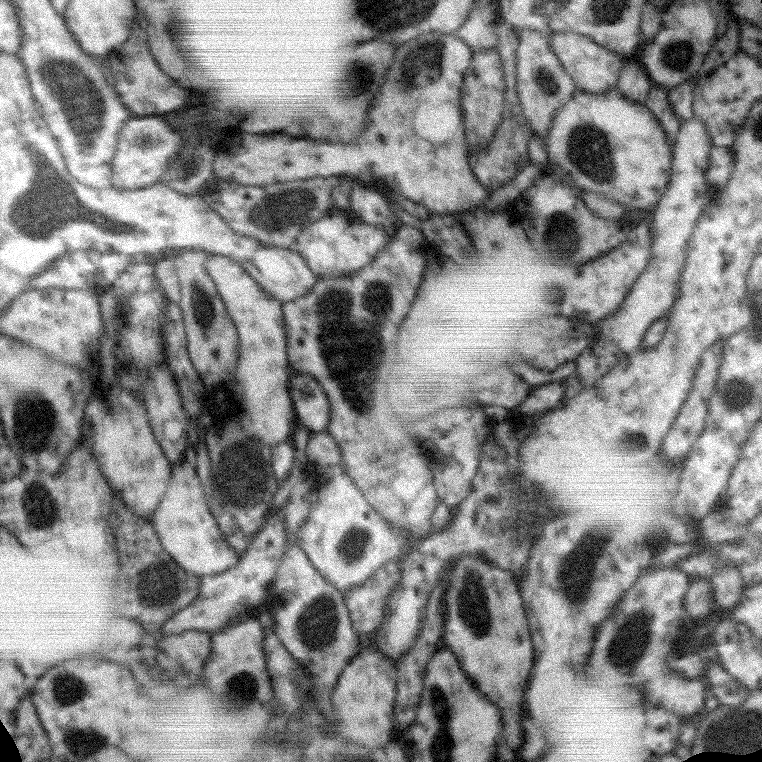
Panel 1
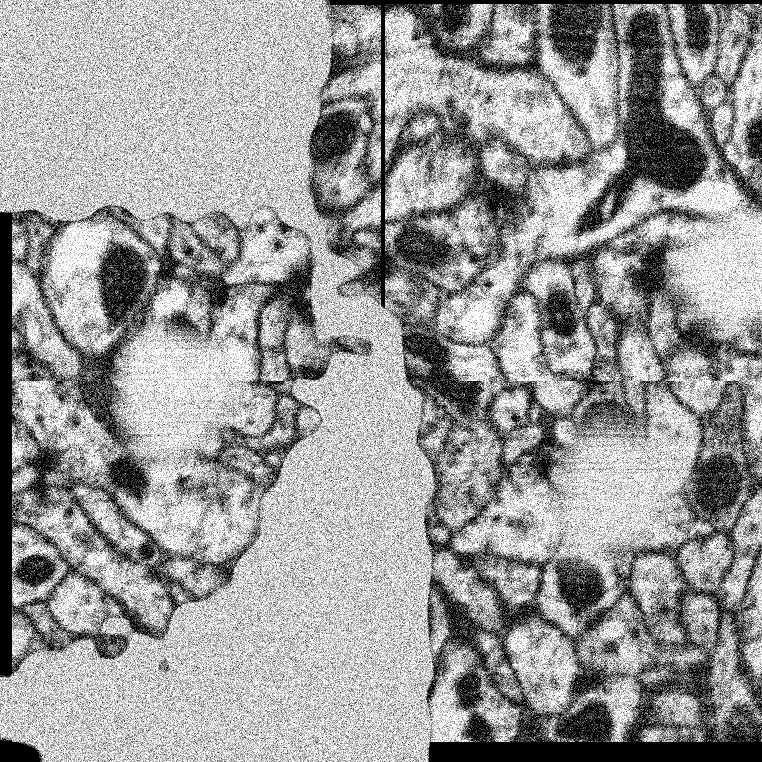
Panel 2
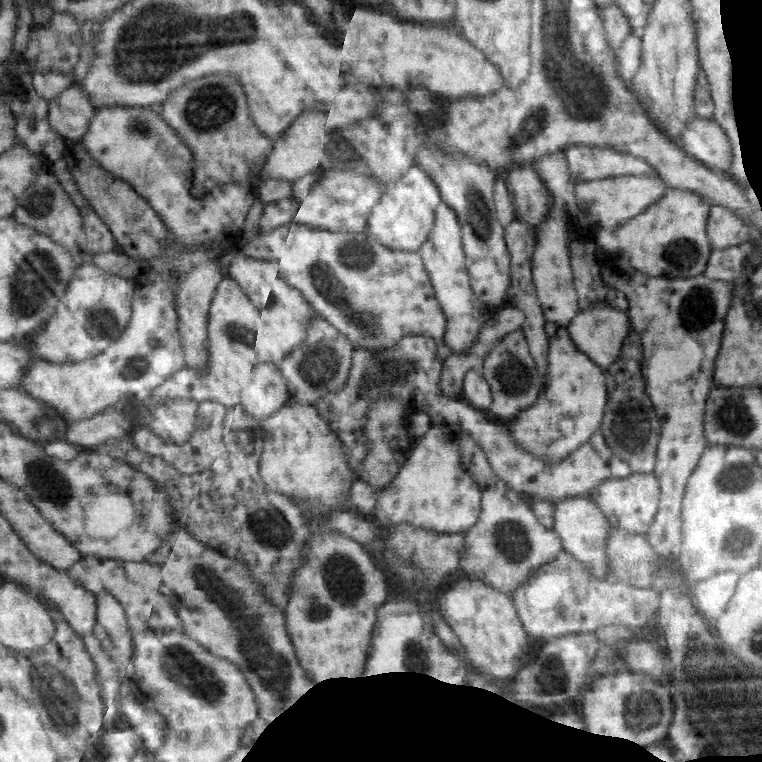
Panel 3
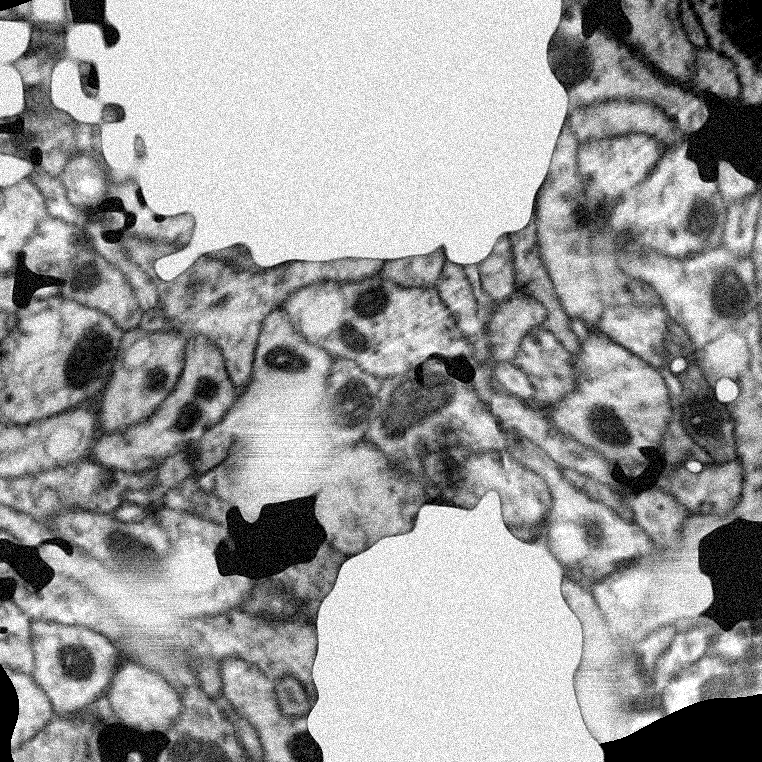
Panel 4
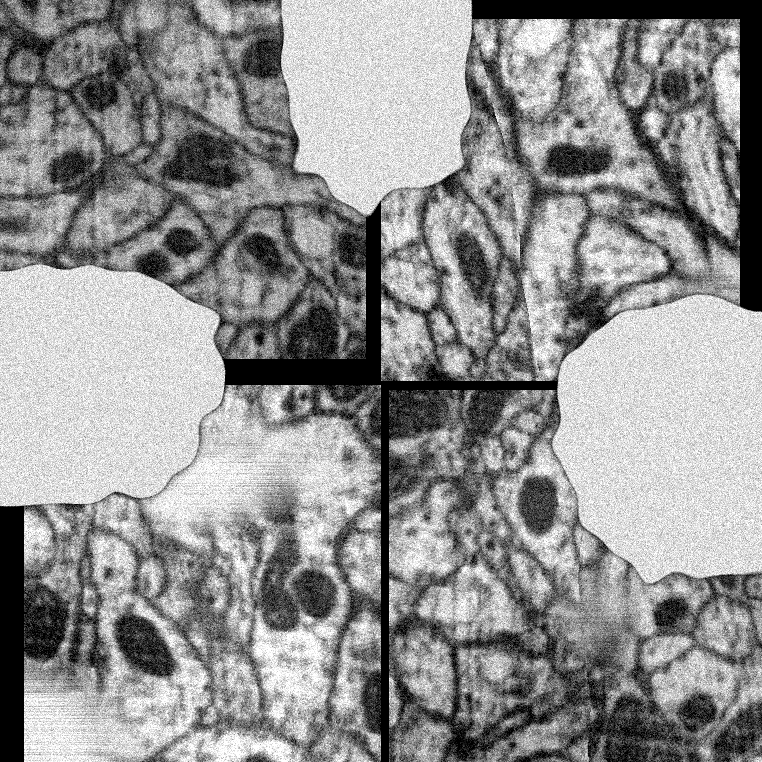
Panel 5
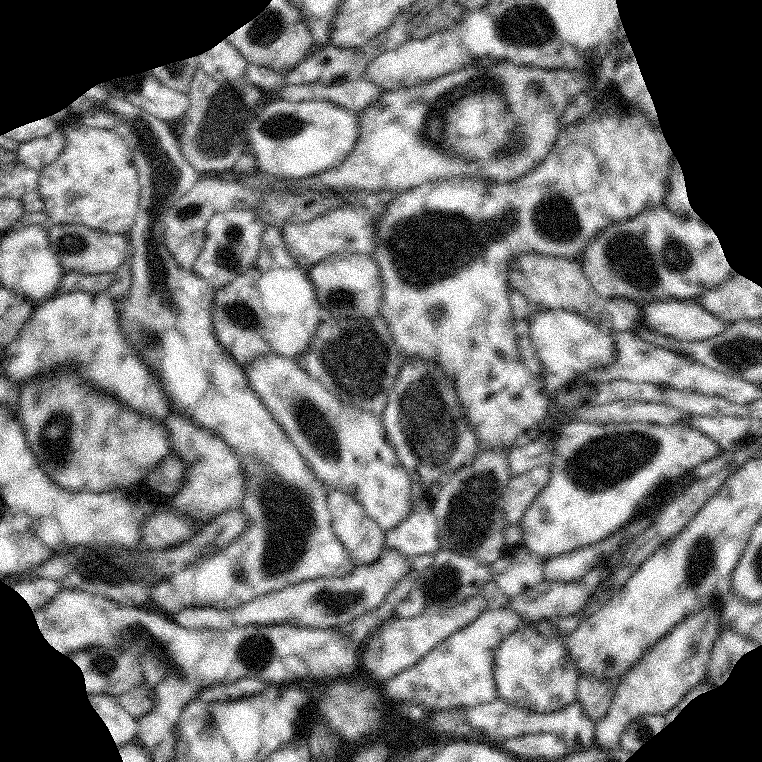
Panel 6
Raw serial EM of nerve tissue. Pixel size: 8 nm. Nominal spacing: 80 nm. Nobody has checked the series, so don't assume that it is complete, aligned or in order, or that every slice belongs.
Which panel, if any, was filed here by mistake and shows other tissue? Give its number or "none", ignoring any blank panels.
none

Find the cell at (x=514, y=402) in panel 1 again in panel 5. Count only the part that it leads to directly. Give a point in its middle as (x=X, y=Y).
(x=287, y=393)

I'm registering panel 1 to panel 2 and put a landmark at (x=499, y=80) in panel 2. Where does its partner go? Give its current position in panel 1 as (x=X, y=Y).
(x=175, y=122)

